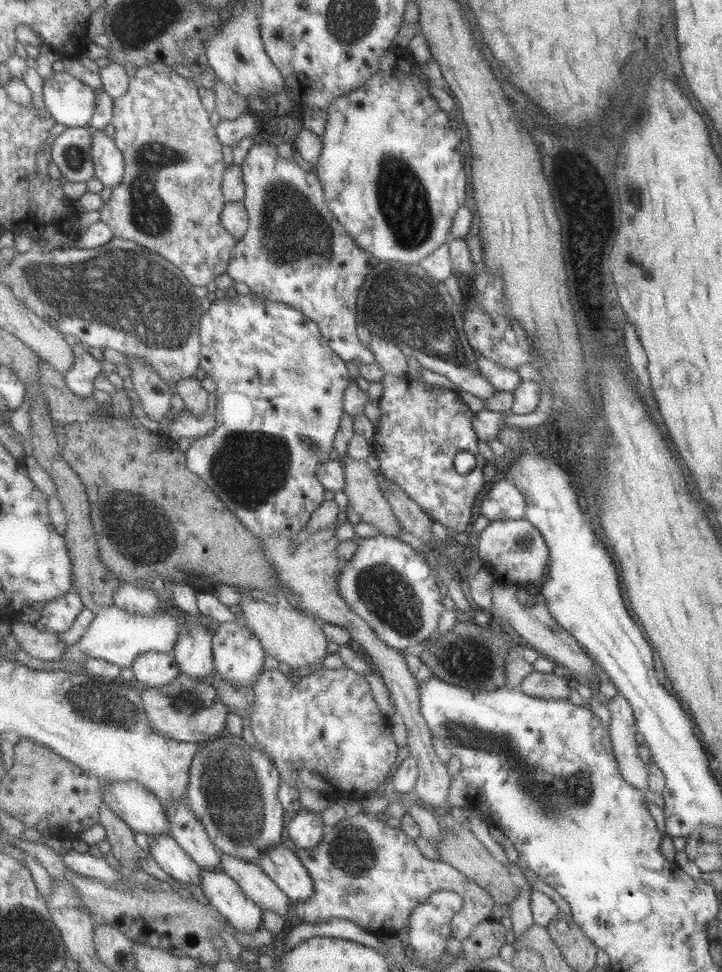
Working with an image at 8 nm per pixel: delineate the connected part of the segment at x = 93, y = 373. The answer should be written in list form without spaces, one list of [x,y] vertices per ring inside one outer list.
[[[76,342],[74,350],[73,368],[64,374],[66,384],[73,392],[84,399],[94,396],[95,381],[104,373],[104,361],[97,352],[87,351],[83,342]]]

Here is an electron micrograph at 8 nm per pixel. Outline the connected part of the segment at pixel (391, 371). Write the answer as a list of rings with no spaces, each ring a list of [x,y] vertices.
[[[373,334],[370,341],[370,349],[375,353],[376,362],[383,368],[386,374],[401,377],[410,372],[409,358],[402,348],[391,343],[384,336]]]

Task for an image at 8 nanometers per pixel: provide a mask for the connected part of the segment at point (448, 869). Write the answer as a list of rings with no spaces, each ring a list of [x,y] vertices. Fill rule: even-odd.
[[[365,811],[342,820],[335,826],[328,826],[325,838],[317,848],[308,853],[301,853],[301,860],[309,869],[315,883],[315,894],[308,901],[294,902],[294,912],[301,922],[323,922],[330,918],[345,918],[370,930],[385,930],[399,932],[410,926],[409,916],[420,904],[430,898],[434,892],[452,890],[464,896],[465,906],[453,918],[453,939],[455,946],[471,936],[471,933],[485,920],[491,919],[495,899],[485,888],[480,887],[474,880],[464,875],[443,860],[431,860],[423,856],[415,840],[403,829],[387,825]]]

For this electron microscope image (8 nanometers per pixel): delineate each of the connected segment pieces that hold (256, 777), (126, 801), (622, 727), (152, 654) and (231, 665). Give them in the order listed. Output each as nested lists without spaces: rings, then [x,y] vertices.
[[[229,733],[204,742],[201,750],[191,766],[189,776],[189,790],[185,799],[189,806],[197,813],[201,822],[208,830],[210,839],[215,846],[225,854],[243,858],[247,862],[253,862],[261,866],[263,852],[273,848],[275,844],[282,844],[285,822],[283,814],[286,809],[279,799],[279,792],[282,786],[280,770],[275,767],[274,762],[255,746],[247,744],[245,738],[234,736]]]
[[[141,782],[103,783],[102,792],[104,804],[108,804],[135,832],[149,837],[171,832],[164,802]]]
[[[617,693],[611,699],[604,701],[609,710],[609,736],[610,744],[614,746],[615,761],[618,762],[619,773],[623,776],[623,781],[639,788],[645,800],[662,808],[663,797],[646,789],[647,768],[637,756],[637,742],[635,742],[635,720],[629,703]]]
[[[149,651],[132,664],[134,683],[143,688],[169,684],[182,671],[173,653]]]
[[[225,621],[220,623],[214,634],[215,664],[218,673],[234,685],[251,687],[256,678],[265,670],[266,649],[262,640],[246,625]]]

